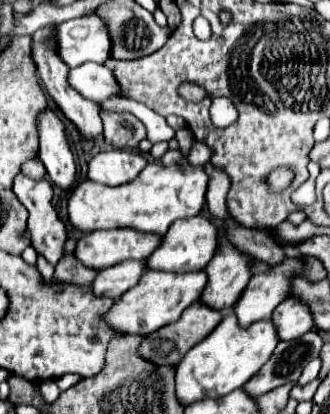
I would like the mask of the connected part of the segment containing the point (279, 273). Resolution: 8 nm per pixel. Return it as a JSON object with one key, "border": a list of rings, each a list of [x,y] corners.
{"border":[[[286,259],[282,265],[272,267],[270,273],[254,275],[234,305],[234,315],[240,327],[268,319],[270,313],[288,297],[290,279],[298,277],[302,261]]]}

